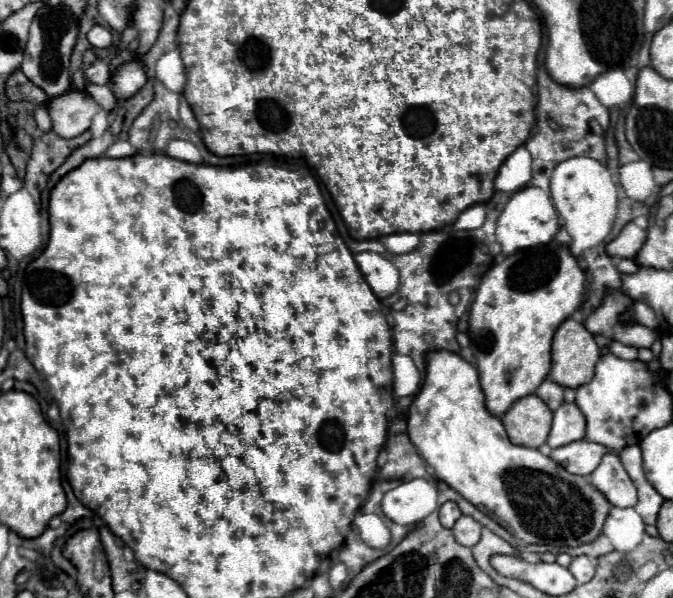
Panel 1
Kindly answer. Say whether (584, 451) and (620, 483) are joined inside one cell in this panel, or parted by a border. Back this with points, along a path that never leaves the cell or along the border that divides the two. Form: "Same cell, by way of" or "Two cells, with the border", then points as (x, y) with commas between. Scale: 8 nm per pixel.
Two cells, with the border (589, 478), (590, 474), (598, 468), (602, 458), (609, 451)

